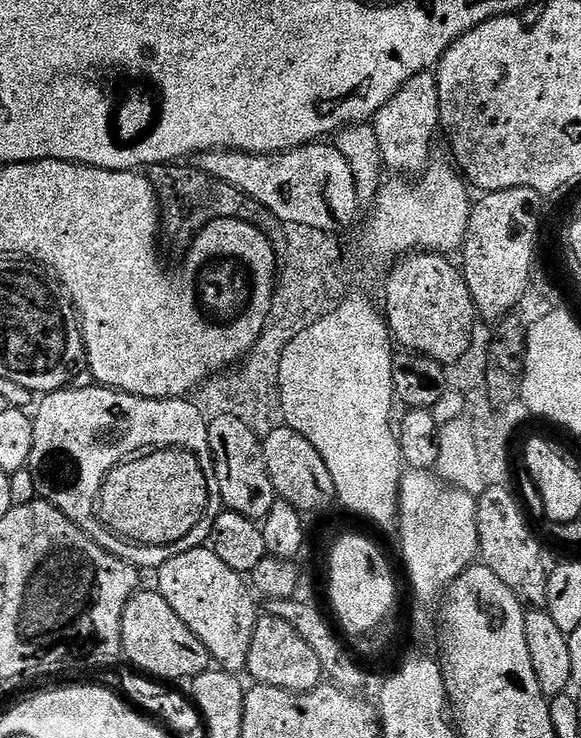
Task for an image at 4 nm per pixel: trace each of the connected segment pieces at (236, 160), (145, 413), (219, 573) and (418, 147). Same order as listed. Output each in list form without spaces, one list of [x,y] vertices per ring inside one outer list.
[[[313,142],[292,152],[251,156],[249,152],[217,150],[199,153],[200,168],[221,185],[234,187],[275,214],[282,223],[298,223],[340,234],[361,211],[353,171],[346,158],[328,142]]]
[[[103,386],[76,387],[59,388],[41,399],[32,417],[34,450],[30,450],[27,470],[32,473],[37,497],[62,510],[85,532],[101,531],[95,504],[104,479],[119,464],[149,450],[179,448],[181,452],[194,453],[205,470],[211,467],[209,421],[198,405],[186,400],[132,396]]]
[[[211,547],[188,548],[185,552],[170,557],[161,566],[160,573],[156,576],[156,584],[160,596],[170,602],[170,610],[174,610],[174,614],[178,614],[182,622],[186,622],[188,629],[198,637],[202,646],[206,646],[213,661],[223,671],[240,674],[247,669],[250,642],[254,638],[258,611],[256,612],[257,597],[241,573],[230,570],[230,566],[226,566],[226,562],[222,562],[222,558],[218,558],[218,554],[214,554]]]
[[[423,72],[410,78],[410,82],[403,84],[394,94],[394,98],[390,98],[390,102],[386,102],[386,106],[382,106],[382,110],[376,112],[374,127],[385,169],[393,168],[394,171],[401,172],[404,175],[401,177],[404,178],[423,176],[430,167],[428,155],[432,152],[432,139],[435,138],[437,129],[440,128],[440,99],[438,98],[438,82],[435,75],[432,72]]]

